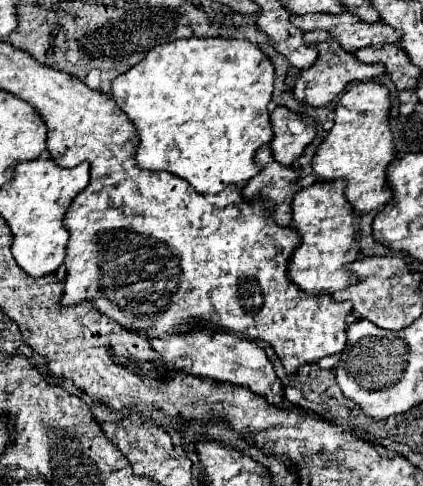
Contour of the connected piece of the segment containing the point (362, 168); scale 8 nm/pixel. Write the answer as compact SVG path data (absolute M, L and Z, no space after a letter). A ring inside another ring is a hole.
M375 82L353 84L335 106L333 128L313 156L313 174L321 180L345 180L345 196L357 214L377 210L391 200L385 168L395 158L393 136L387 122L389 90Z

